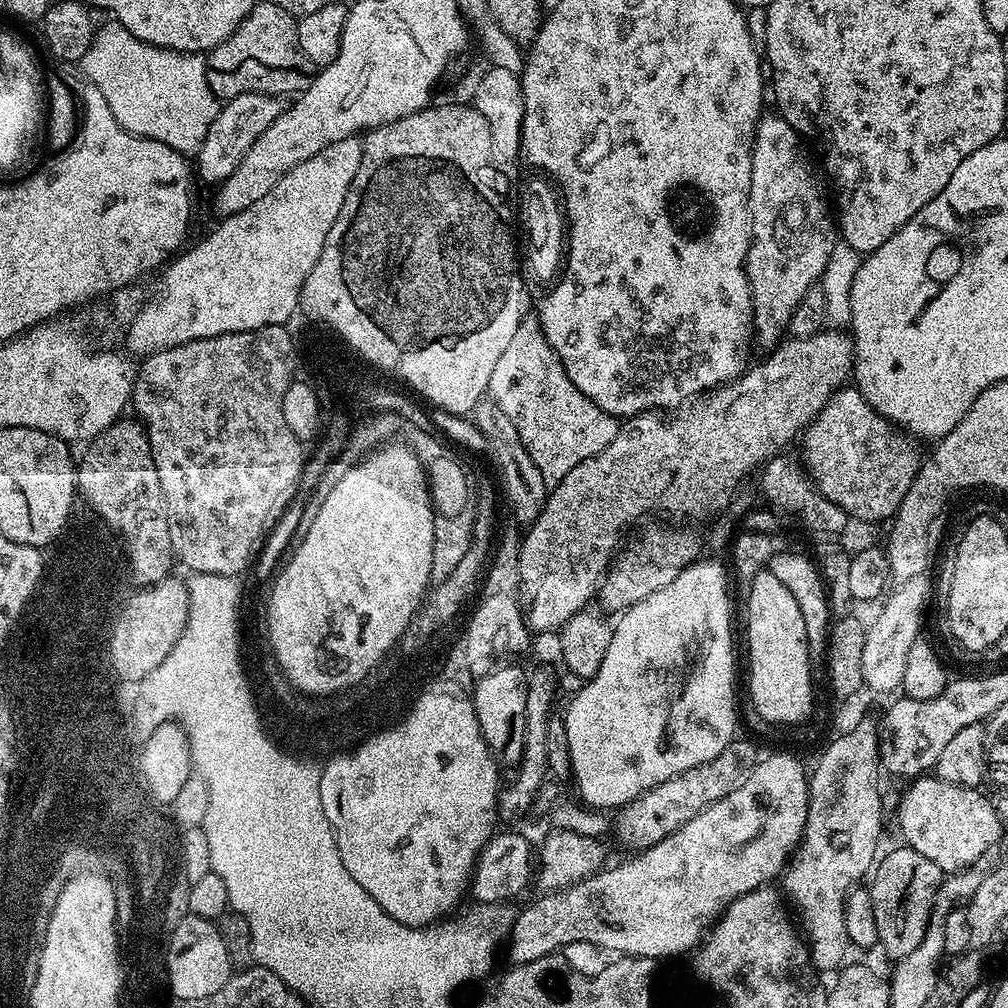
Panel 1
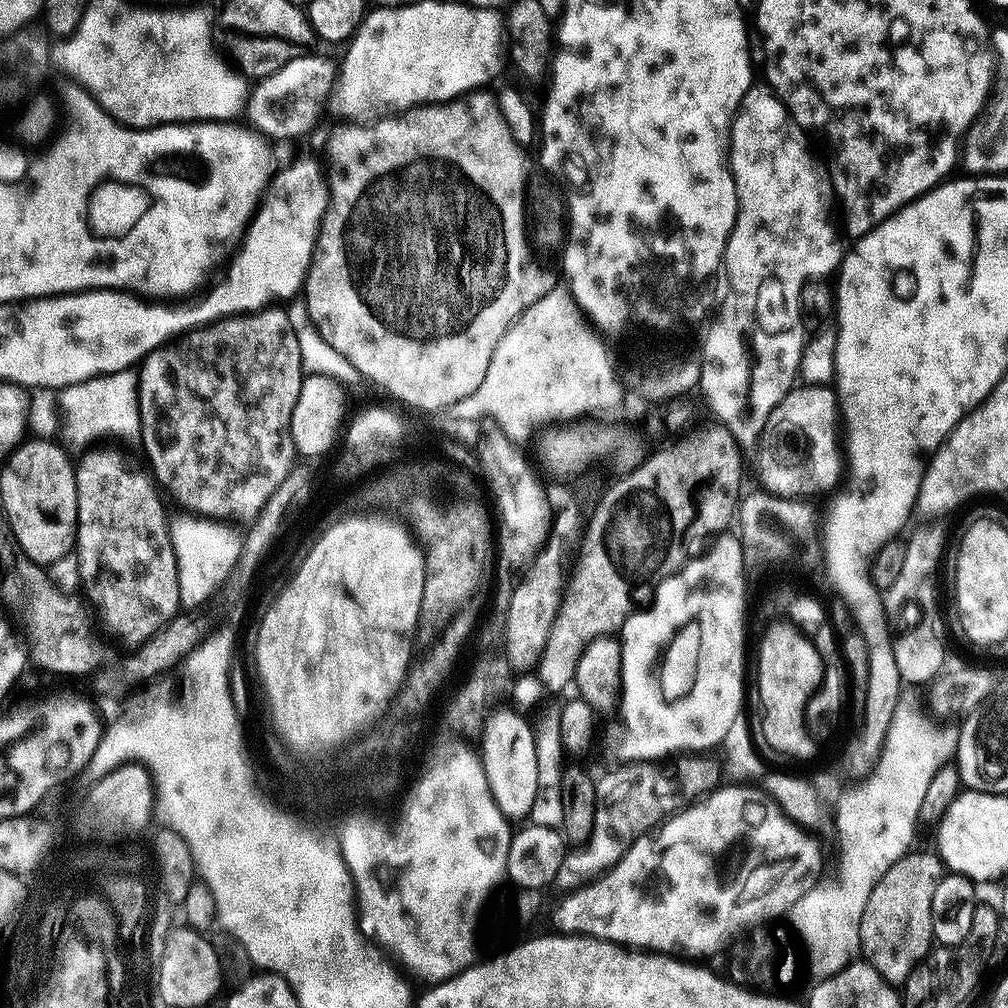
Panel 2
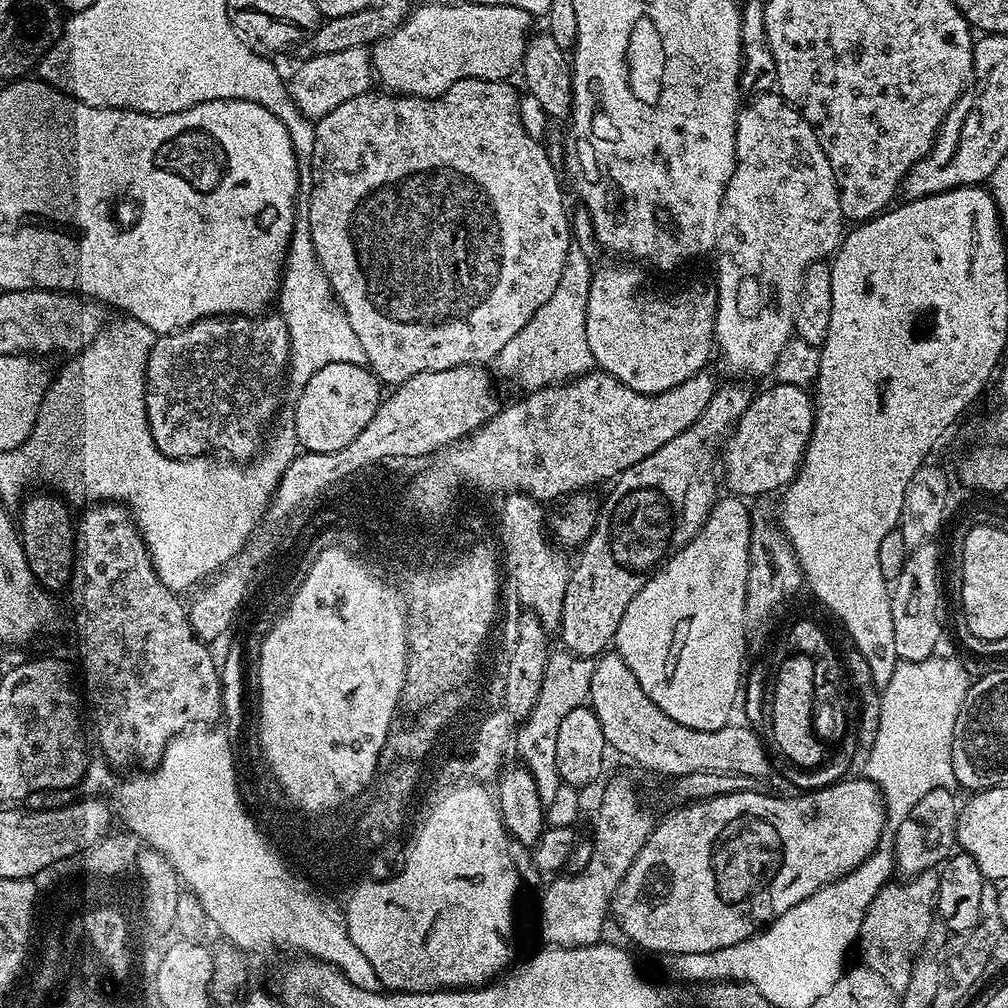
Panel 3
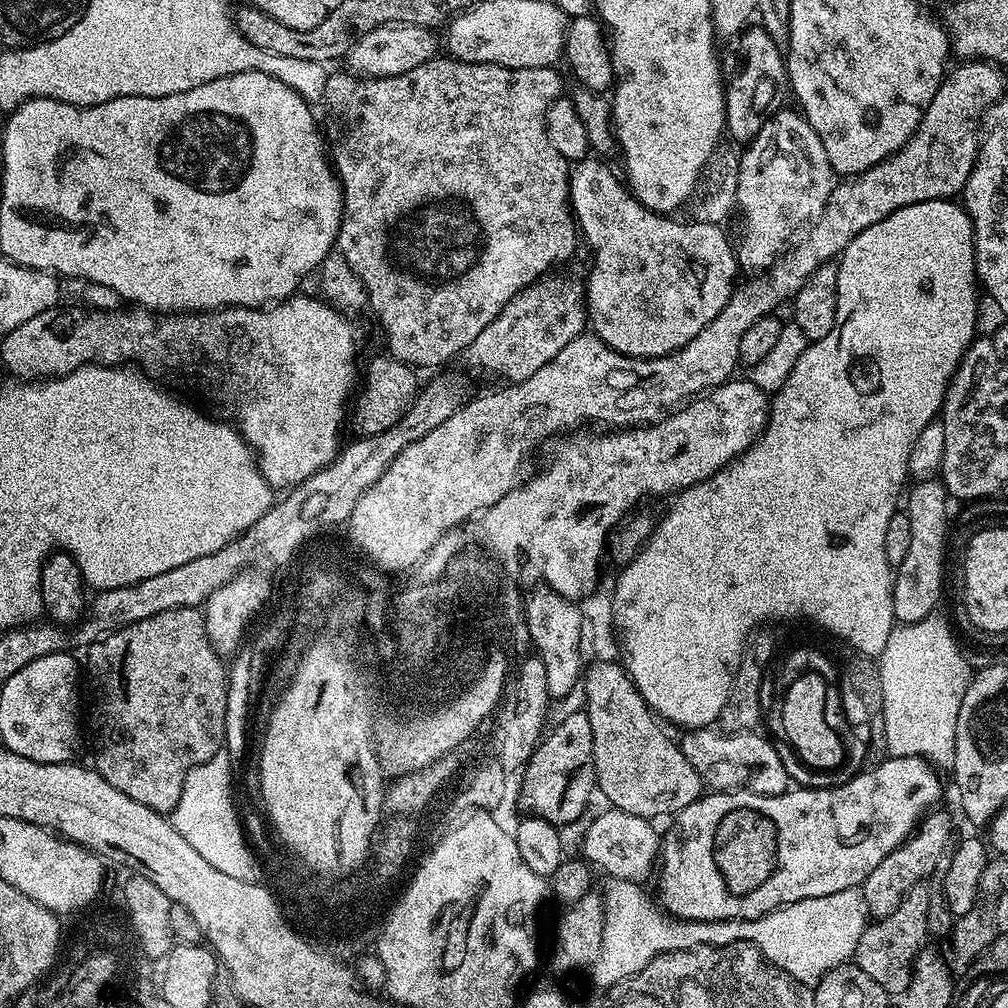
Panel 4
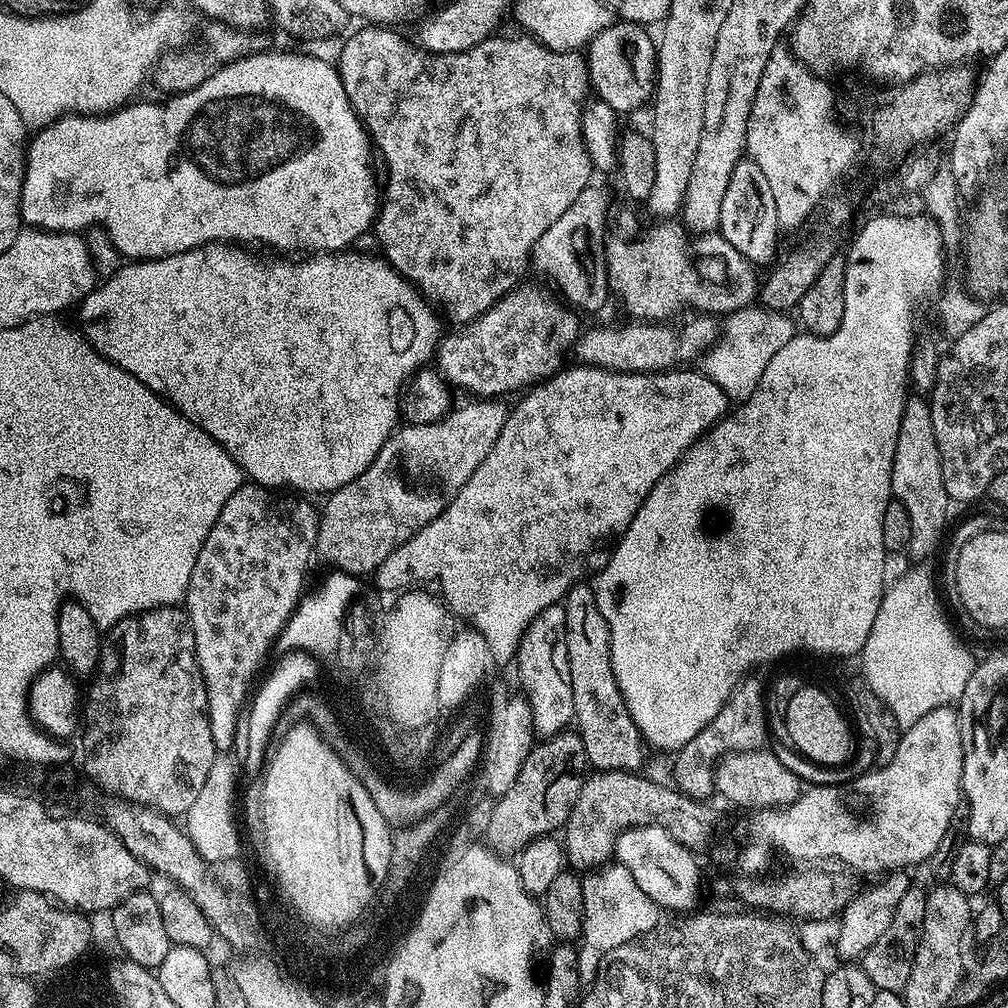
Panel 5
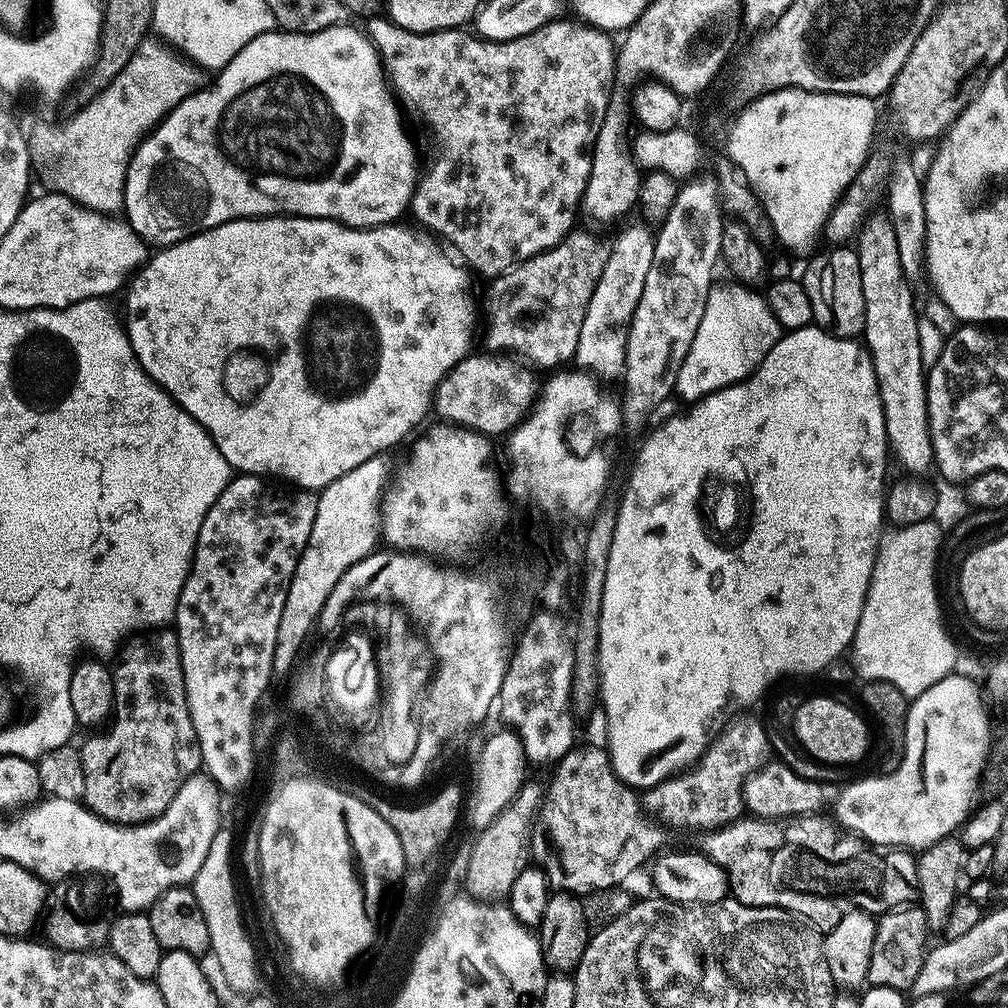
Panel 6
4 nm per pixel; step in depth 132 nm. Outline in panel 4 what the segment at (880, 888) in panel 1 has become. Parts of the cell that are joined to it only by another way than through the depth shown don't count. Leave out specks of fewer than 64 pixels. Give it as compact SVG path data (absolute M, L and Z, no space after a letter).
M924 882L915 884L902 898L902 902L898 902L898 910L894 910L894 914L873 919L865 927L862 938L858 938L854 957L856 967L862 970L862 974L870 974L870 978L874 978L874 982L878 982L878 986L882 986L882 990L887 992L889 997L900 998L903 996L910 986L912 964L921 949L925 947L924 939L928 936L928 911L932 908L932 896L928 893L928 886Z

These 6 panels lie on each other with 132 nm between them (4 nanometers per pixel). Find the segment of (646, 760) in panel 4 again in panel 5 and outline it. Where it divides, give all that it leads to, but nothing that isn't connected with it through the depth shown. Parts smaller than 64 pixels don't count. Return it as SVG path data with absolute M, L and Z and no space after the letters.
M573 584L562 603L566 610L566 658L570 658L570 686L574 690L574 728L580 733L589 765L600 772L635 773L644 764L646 745L614 678L610 630L598 610L593 585Z

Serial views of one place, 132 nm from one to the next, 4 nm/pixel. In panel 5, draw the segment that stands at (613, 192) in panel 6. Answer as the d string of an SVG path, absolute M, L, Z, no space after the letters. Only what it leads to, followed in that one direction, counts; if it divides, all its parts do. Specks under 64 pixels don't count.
M589 186L582 190L582 194L578 194L578 198L574 198L574 206L570 206L570 210L566 210L566 214L558 218L558 222L553 222L550 230L546 230L546 234L542 234L542 238L538 238L538 242L532 247L530 264L534 272L536 268L538 275L548 276L549 282L564 295L563 303L577 313L596 312L610 300L604 261L604 239L609 224L607 194L600 188Z

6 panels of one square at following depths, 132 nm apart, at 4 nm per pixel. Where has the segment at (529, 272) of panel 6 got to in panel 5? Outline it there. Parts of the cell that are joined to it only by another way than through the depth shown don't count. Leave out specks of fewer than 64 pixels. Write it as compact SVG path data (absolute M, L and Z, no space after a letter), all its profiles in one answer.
M524 287L513 288L477 320L470 321L459 330L452 330L456 332L439 341L434 353L434 364L445 382L453 389L461 388L462 391L469 392L472 395L469 397L472 398L504 398L507 392L519 393L561 371L560 359L567 352L569 355L570 349L581 335L581 317L567 305L560 302L556 304L550 295Z

